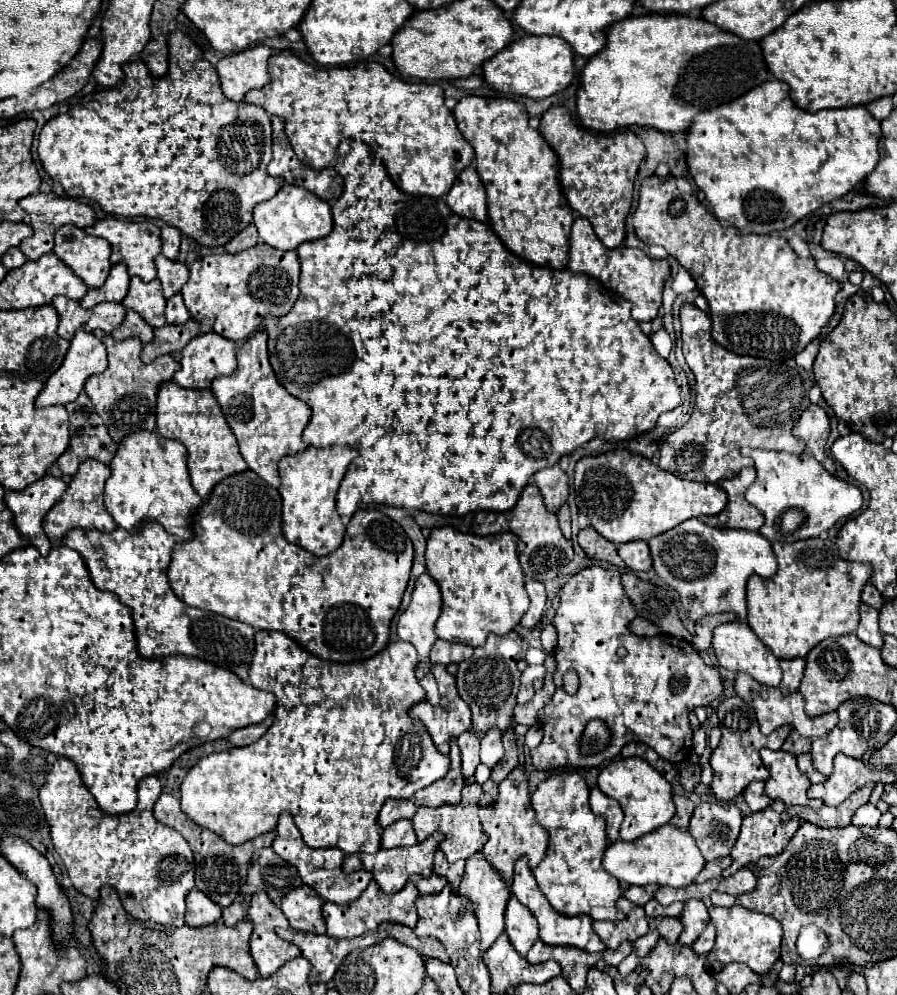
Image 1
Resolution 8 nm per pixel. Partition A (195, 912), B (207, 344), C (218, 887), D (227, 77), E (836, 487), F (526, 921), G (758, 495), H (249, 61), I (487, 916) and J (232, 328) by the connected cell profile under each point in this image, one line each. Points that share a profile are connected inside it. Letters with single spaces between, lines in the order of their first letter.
A
B
C
D H
E G
F
I
J

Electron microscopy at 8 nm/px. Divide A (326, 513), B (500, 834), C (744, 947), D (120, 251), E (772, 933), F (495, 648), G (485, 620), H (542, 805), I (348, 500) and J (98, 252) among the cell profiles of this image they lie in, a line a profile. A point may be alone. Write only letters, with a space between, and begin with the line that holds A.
A
B
C E
D
F
G
H
I
J

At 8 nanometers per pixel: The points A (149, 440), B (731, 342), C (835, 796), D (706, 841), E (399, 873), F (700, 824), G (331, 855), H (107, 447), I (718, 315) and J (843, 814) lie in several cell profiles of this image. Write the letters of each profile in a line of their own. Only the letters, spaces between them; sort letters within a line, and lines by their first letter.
A
B I
C
D F
E
G
H
J

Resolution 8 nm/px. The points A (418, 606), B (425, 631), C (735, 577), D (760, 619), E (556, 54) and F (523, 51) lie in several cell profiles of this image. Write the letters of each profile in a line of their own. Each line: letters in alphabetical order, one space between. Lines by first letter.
A B
C
D
E F

